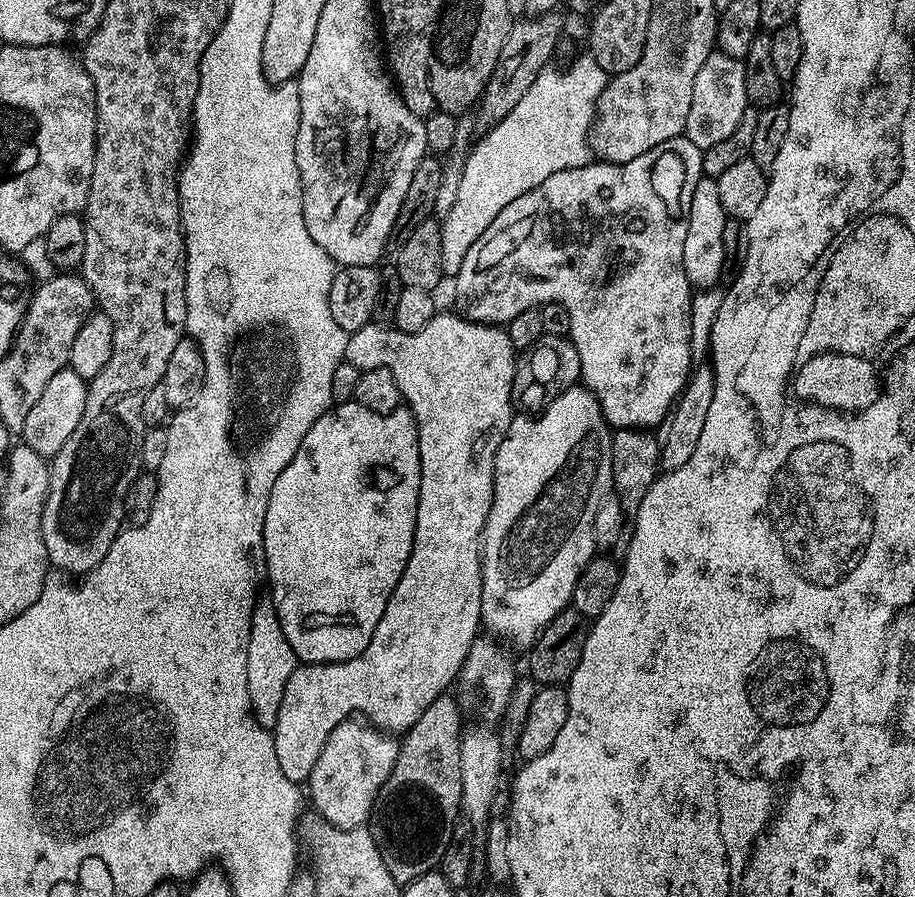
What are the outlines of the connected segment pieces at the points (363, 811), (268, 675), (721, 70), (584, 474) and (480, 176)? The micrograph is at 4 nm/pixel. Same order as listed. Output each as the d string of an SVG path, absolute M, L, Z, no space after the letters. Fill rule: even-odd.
M349 718L320 745L318 762L306 781L306 792L312 795L315 811L336 828L362 828L369 823L378 790L390 778L400 753L400 740L371 723L355 724Z
M261 595L251 614L250 640L247 642L247 689L250 693L252 712L256 721L267 729L273 729L277 722L278 709L282 704L283 691L290 674L298 666L298 661L290 642L282 631L277 611L271 595Z
M713 50L706 62L702 62L698 78L694 78L694 94L690 98L690 114L686 114L684 135L702 150L715 146L738 130L738 122L742 122L742 114L749 106L743 60L735 60L725 52Z
M577 386L558 394L558 398L554 398L554 402L550 402L550 406L546 406L544 411L539 414L513 415L510 426L502 438L502 446L498 446L498 454L494 454L494 498L490 502L490 514L486 518L484 537L480 540L480 565L482 566L482 610L480 611L480 619L483 627L493 637L499 638L509 645L524 644L524 646L531 646L536 641L540 631L561 610L571 605L574 586L578 586L578 578L597 555L594 514L598 514L598 506L604 501L604 497L609 495L611 488L612 432L608 423L604 421L598 398L594 398L591 390L583 386Z
M583 54L565 72L545 70L534 78L534 86L502 122L492 125L490 135L484 134L463 157L462 182L458 182L458 198L443 217L442 270L445 277L455 278L464 265L470 246L514 202L534 186L546 182L558 170L580 168L589 163L588 131L596 117L596 103L609 82L609 73L594 62L591 54Z

